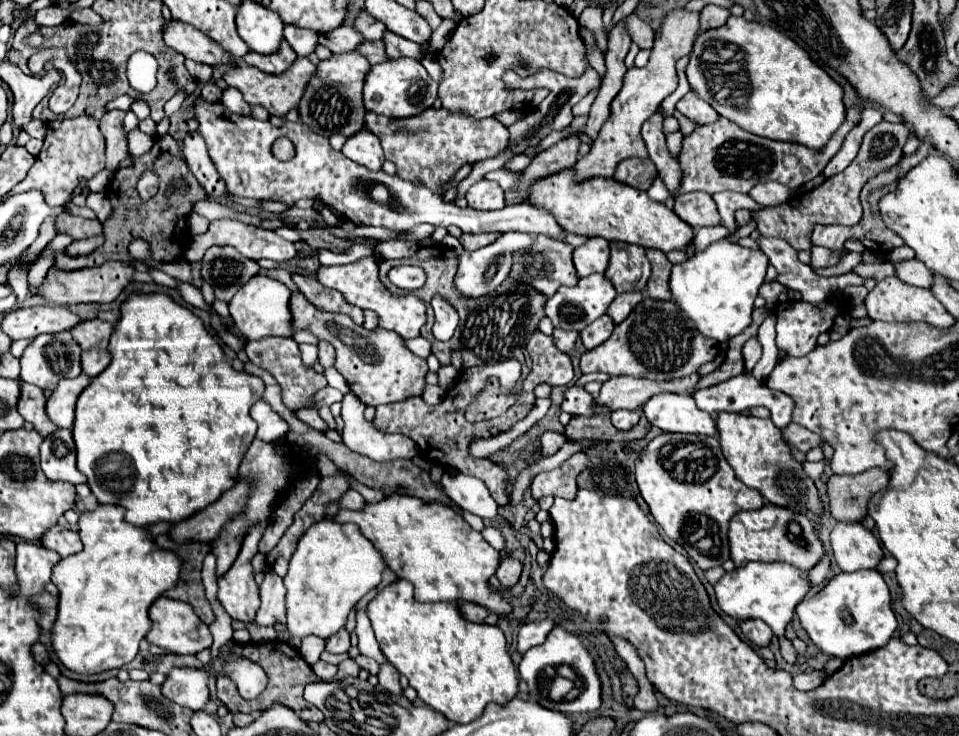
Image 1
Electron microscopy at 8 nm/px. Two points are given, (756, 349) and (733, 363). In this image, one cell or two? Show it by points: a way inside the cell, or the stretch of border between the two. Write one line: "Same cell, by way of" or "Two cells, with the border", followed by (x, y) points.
Two cells, with the border (745, 371), (742, 348), (744, 347), (745, 341), (750, 340), (750, 338), (756, 337)

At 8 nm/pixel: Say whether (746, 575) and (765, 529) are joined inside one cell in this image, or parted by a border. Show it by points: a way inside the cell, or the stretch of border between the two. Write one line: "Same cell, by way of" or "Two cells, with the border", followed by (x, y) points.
Two cells, with the border (736, 567), (745, 566), (748, 562), (753, 561), (782, 561), (788, 562), (792, 566), (797, 566), (803, 571), (808, 571)

